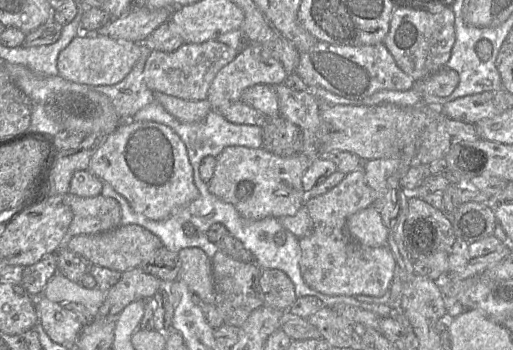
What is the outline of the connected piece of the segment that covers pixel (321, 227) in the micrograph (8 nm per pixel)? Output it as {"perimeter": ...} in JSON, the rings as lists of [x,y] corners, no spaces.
{"perimeter":[[[362,166],[345,175],[343,180],[328,192],[313,198],[306,198],[304,206],[313,223],[309,235],[299,239],[301,257],[299,261],[301,276],[312,289],[330,296],[367,295],[381,297],[385,295],[392,283],[396,262],[392,251],[387,246],[369,247],[353,239],[347,230],[347,219],[357,211],[372,206],[376,193],[369,187]]]}

